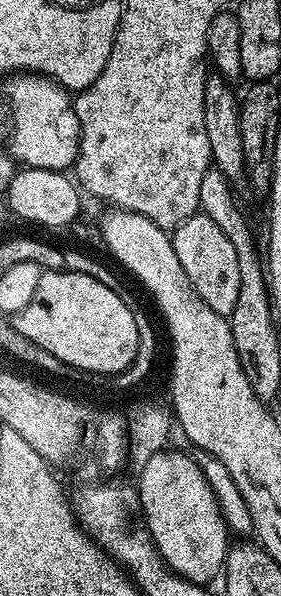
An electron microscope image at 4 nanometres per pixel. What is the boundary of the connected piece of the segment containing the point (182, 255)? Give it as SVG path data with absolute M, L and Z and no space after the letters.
M195 213L171 234L172 247L193 290L216 314L227 318L239 300L239 260L231 240L210 217Z

